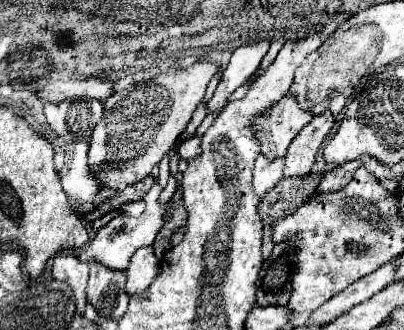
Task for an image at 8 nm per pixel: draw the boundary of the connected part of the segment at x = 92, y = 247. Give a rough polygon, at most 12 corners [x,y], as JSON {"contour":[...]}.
{"contour":[[154,183],[146,211],[114,215],[84,245],[82,261],[126,269],[136,249],[152,245],[174,201],[158,201]]}

